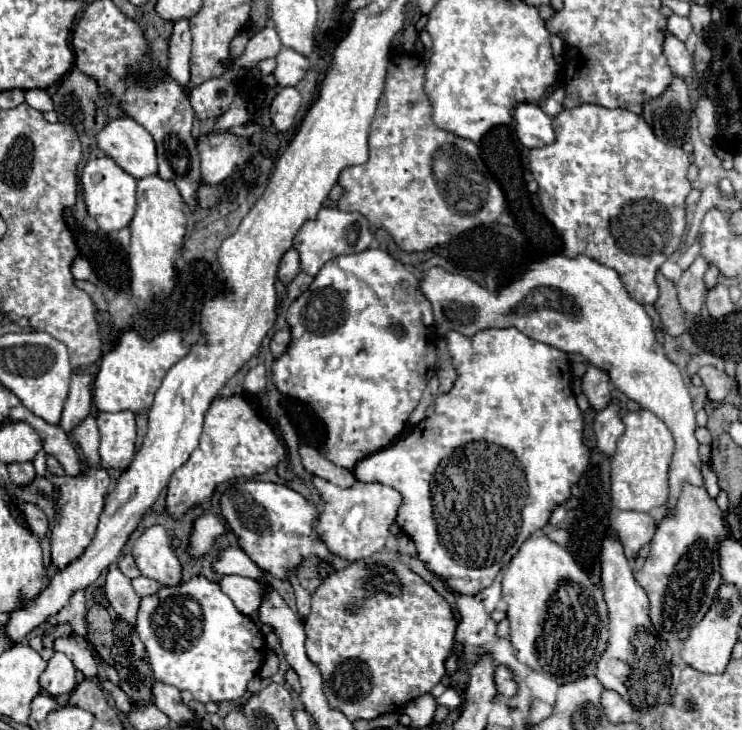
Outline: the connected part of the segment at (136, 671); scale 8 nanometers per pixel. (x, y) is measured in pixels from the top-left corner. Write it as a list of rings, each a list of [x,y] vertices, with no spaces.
[[[114,616],[114,646],[112,646],[112,668],[120,676],[120,688],[126,692],[126,696],[136,706],[150,704],[154,700],[152,696],[152,668],[148,662],[148,652],[144,650],[144,644],[140,642],[136,628],[118,616]]]

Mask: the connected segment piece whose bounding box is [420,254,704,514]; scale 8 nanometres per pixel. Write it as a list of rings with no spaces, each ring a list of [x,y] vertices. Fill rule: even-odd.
[[[562,254],[532,262],[510,286],[490,294],[486,288],[468,280],[462,274],[450,274],[442,268],[432,268],[420,282],[424,296],[432,302],[438,334],[448,330],[474,334],[482,328],[514,326],[532,340],[550,344],[568,354],[582,354],[592,366],[610,376],[614,388],[638,402],[644,410],[656,414],[674,438],[674,456],[670,464],[670,498],[666,514],[674,510],[682,484],[704,486],[698,458],[698,440],[694,438],[696,420],[692,408],[690,372],[680,372],[664,354],[664,348],[654,338],[652,318],[644,306],[632,300],[620,282],[616,270],[598,264],[588,256],[566,258]]]

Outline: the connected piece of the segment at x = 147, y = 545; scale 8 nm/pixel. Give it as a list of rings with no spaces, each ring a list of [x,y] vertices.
[[[150,526],[132,546],[132,556],[142,576],[166,586],[176,586],[182,580],[182,566],[172,552],[172,542],[164,526]]]

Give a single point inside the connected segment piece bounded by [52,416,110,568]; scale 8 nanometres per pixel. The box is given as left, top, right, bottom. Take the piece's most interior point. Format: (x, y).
(81, 500)

